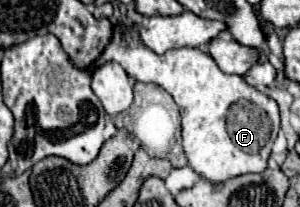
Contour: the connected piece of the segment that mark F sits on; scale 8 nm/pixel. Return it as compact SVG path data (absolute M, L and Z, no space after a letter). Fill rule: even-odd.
M116 26L112 42L94 68L116 60L136 82L150 82L162 86L178 104L182 112L182 146L188 166L212 184L222 184L230 178L264 172L272 148L272 136L278 132L280 114L278 104L266 94L250 88L242 76L224 74L216 62L198 48L176 48L166 54L154 54L146 46L124 46Z

